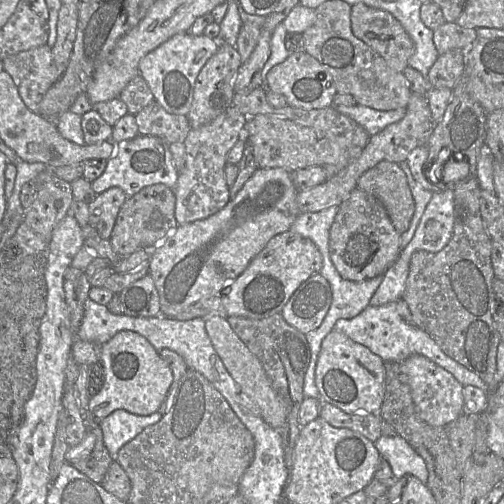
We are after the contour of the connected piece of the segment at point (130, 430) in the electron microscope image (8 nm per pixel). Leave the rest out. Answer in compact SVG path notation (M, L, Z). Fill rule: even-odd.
M119 409L106 418L98 420L103 432L104 444L110 455L115 459L119 450L126 443L145 428L159 422L162 417L163 414L159 410L148 416L140 416Z

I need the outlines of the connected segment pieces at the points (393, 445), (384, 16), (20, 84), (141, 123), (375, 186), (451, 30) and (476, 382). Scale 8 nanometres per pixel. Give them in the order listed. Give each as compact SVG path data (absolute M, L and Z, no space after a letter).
M381 436L373 443L390 465L394 479L399 480L405 475L413 475L422 483L427 484L428 470L424 459L399 436Z
M357 3L351 9L351 28L391 69L404 73L415 52L415 44L390 12Z
M47 44L10 55L2 60L3 70L13 79L25 105L39 113L39 103L45 92L61 77L55 65L52 48Z
M157 100L135 114L139 134L155 135L171 144L183 142L191 124L186 115L168 112Z
M381 161L358 179L357 187L374 196L386 209L395 230L402 234L410 226L415 202L399 164Z
M446 22L433 31L433 40L439 55L450 50L467 51L477 40L477 30L465 28L456 22Z
M397 303L382 306L367 306L361 313L350 319L339 319L334 330L348 336L354 342L364 345L385 362L401 362L411 355L422 355L451 373L462 386L475 386L490 393L489 385L476 373L447 356L439 345L423 330L413 323L404 321L397 312Z

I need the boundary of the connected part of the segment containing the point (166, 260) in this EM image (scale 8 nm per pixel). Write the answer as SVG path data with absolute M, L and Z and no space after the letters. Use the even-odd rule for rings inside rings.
M258 168L220 211L203 220L178 225L156 247L150 249L149 274L159 294L160 315L174 318L198 301L222 292L248 267L271 238L291 228L300 214L297 194L291 172L283 168Z

